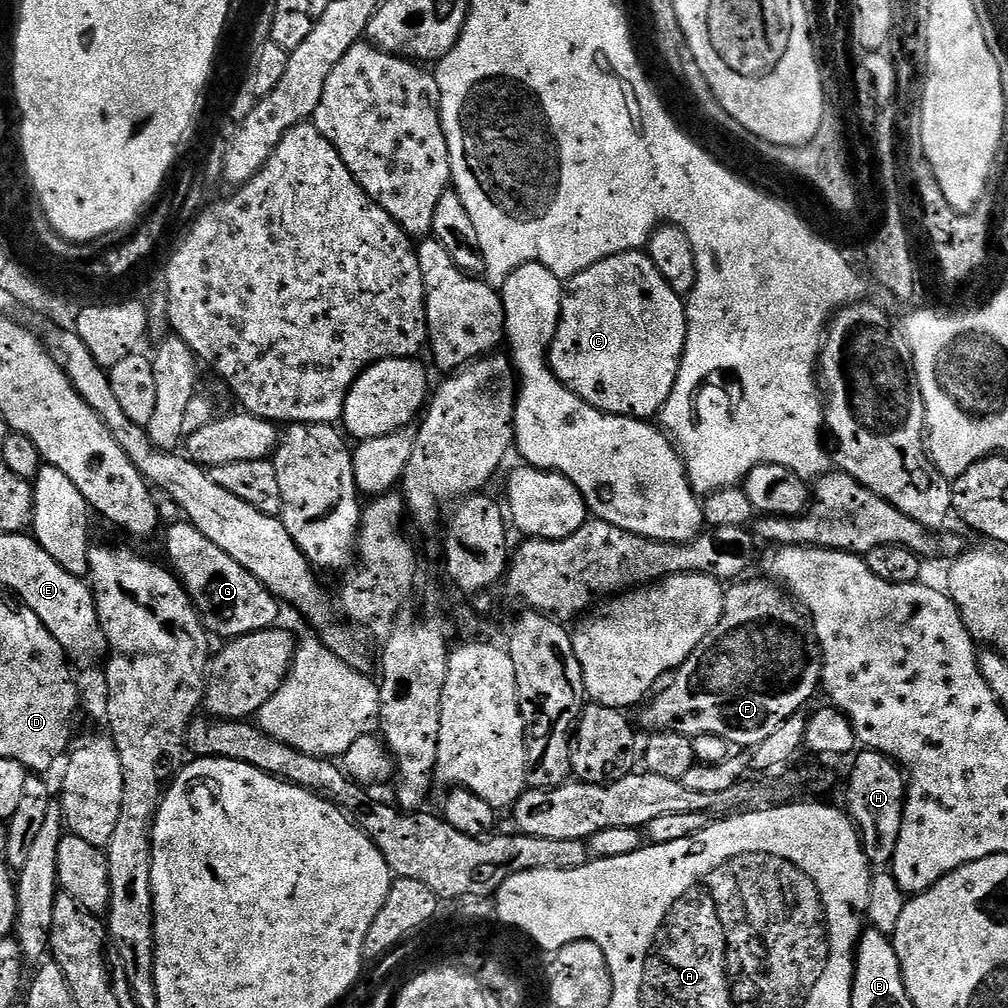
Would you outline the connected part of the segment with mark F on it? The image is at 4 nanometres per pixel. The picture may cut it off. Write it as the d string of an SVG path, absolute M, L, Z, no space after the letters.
M744 578L739 582L733 583L731 587L725 591L724 613L718 622L718 626L714 626L714 630L710 630L710 634L694 649L690 654L690 658L686 658L686 662L676 669L674 675L671 677L671 680L673 679L672 685L670 685L669 688L661 687L659 691L655 693L655 696L657 695L656 701L641 714L640 720L649 728L647 730L649 733L677 732L683 736L691 736L693 738L700 735L714 735L720 739L724 739L726 743L736 748L738 746L740 748L754 750L759 744L766 742L766 738L770 738L770 734L774 734L778 730L778 726L782 726L782 722L786 722L786 718L797 715L797 713L801 711L800 707L802 707L815 692L818 692L822 684L824 662L823 659L821 659L822 653L819 647L814 646L814 629L803 607L801 607L775 579L748 579L749 578Z

